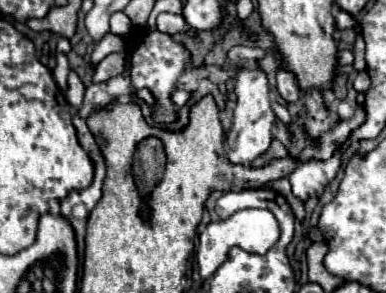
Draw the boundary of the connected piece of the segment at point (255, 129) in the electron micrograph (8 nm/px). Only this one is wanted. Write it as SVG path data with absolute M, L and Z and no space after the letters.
M246 65L238 71L236 77L236 95L238 103L234 109L234 123L226 135L226 155L232 163L238 165L250 165L256 157L264 155L272 143L272 127L276 123L276 115L270 107L270 95L268 95L268 81L266 75L256 65Z

